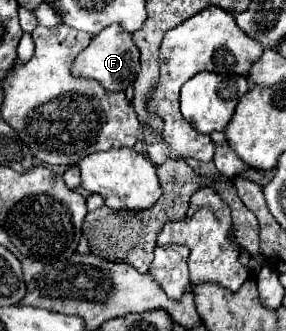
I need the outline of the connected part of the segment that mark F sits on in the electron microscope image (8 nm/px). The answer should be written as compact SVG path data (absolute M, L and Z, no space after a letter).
M107 26L97 36L91 38L91 44L75 58L71 74L77 78L97 80L107 92L123 92L131 86L139 74L139 50L131 40L131 34L121 30L121 26Z

